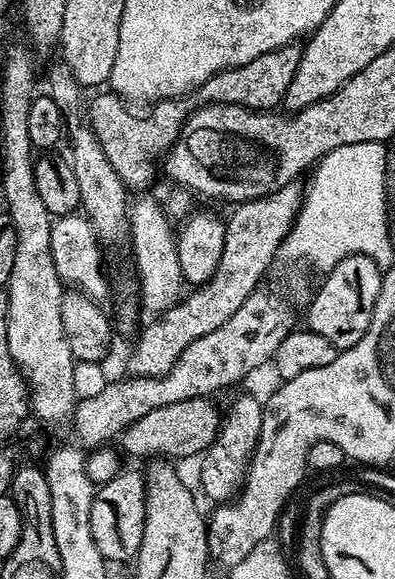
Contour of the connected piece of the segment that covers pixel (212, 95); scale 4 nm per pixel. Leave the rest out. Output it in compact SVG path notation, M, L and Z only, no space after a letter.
M294 44L264 52L264 56L248 60L248 64L216 72L187 94L161 98L147 109L150 110L147 114L133 114L130 111L133 109L113 92L98 92L91 102L89 99L84 114L96 140L100 140L100 148L104 148L104 156L108 156L112 168L116 168L116 176L124 180L127 191L146 192L153 184L154 177L160 174L159 159L174 147L188 116L192 116L202 106L211 106L213 102L236 104L249 110L273 111L281 107L282 98L288 92L288 84L292 84L292 76L296 76L296 64L300 64L301 55L301 49Z

